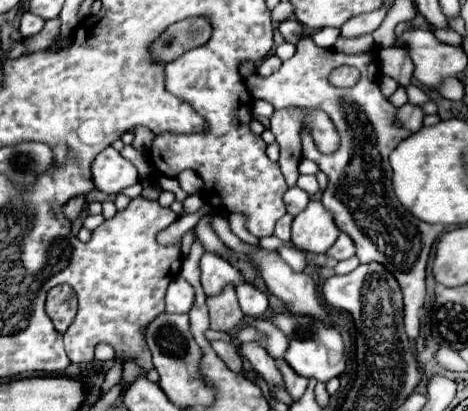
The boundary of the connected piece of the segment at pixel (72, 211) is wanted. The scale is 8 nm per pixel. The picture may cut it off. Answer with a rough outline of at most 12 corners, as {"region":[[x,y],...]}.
{"region":[[74,197],[64,207],[70,221],[84,211],[86,199]]}

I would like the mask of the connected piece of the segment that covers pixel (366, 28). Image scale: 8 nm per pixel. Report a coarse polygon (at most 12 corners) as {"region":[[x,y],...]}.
{"region":[[388,9],[358,15],[340,27],[340,37],[372,33]]}

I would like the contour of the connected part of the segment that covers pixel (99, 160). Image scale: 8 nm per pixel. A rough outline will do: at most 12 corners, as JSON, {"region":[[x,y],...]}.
{"region":[[114,147],[92,163],[98,191],[116,195],[138,171]]}

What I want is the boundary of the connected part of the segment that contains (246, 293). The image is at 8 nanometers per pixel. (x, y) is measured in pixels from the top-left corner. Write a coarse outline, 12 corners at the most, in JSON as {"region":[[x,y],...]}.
{"region":[[252,283],[236,287],[244,315],[262,317],[268,297]]}

